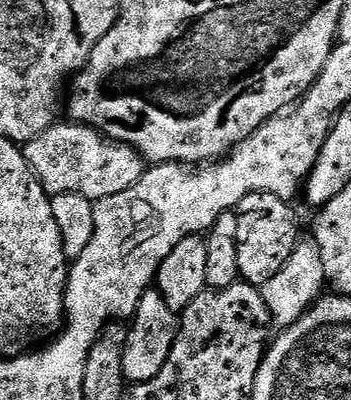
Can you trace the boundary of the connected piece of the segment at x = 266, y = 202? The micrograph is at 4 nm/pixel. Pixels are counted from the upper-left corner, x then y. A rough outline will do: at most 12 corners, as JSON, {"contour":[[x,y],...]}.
{"contour":[[255,192],[238,209],[238,270],[262,286],[298,239],[293,205]]}

